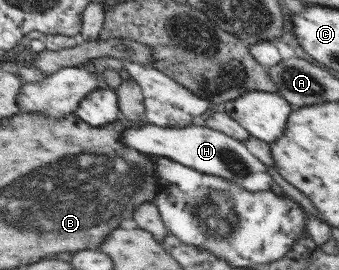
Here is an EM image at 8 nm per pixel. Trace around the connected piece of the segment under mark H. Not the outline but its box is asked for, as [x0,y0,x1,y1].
[121,121,273,192]

